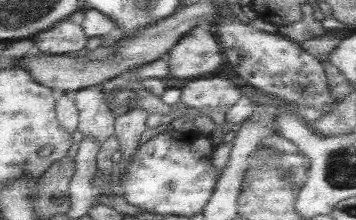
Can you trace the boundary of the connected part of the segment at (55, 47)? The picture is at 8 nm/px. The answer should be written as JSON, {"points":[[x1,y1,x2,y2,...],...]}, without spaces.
{"points":[[69,19,35,37,36,49,51,55,77,54,89,43,86,28]]}

